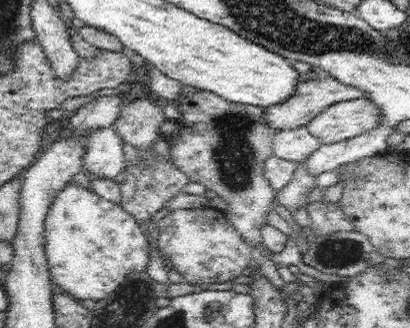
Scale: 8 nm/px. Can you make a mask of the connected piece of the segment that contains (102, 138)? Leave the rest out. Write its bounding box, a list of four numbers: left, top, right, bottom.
[83,128,124,179]

